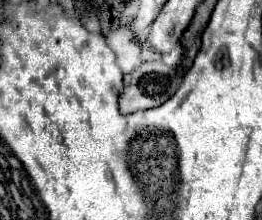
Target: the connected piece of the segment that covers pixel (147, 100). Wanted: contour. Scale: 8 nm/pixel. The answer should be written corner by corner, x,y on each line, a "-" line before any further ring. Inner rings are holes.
163,61
143,63
139,69
123,77
123,95
119,99
121,113
153,109
163,105
179,87
179,75

